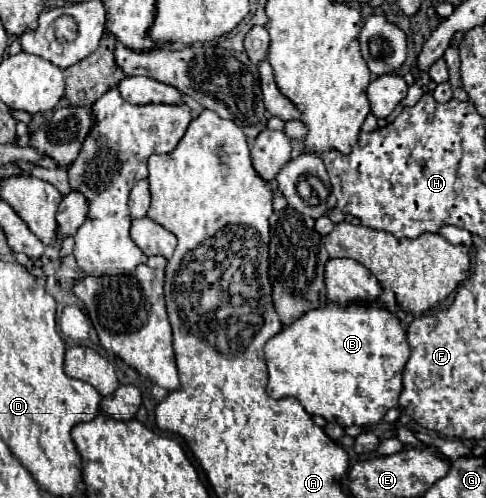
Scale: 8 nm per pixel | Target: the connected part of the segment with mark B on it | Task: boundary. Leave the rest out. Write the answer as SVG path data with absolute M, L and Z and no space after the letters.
M327 301L321 309L309 309L291 325L283 325L283 329L265 343L265 361L269 369L267 393L273 399L295 397L309 415L321 415L341 427L365 427L381 421L389 409L399 407L407 359L409 343L401 321L381 301L349 303L345 307Z

